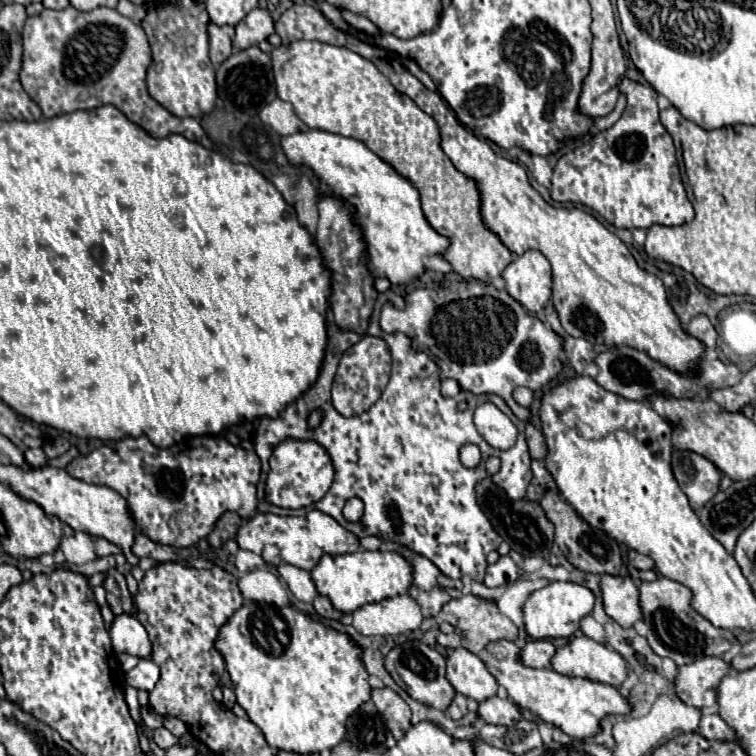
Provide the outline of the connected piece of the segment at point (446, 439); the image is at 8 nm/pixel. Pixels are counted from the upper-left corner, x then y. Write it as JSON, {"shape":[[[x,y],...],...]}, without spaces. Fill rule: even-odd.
{"shape":[[[393,290],[381,294],[375,304],[375,312],[371,316],[371,324],[367,328],[367,334],[381,336],[387,344],[391,344],[391,354],[393,354],[391,380],[389,380],[385,392],[381,394],[381,398],[373,404],[373,408],[369,408],[361,416],[345,418],[333,408],[333,404],[329,404],[329,386],[333,382],[337,360],[339,360],[339,354],[329,354],[321,368],[319,380],[295,404],[291,404],[279,418],[261,418],[261,424],[259,424],[257,436],[255,436],[255,452],[263,462],[263,474],[265,474],[271,450],[277,444],[281,444],[283,440],[295,438],[295,440],[319,442],[331,456],[331,462],[335,468],[335,480],[333,480],[333,486],[329,488],[329,492],[325,494],[325,498],[315,504],[317,510],[335,518],[343,528],[353,532],[357,538],[377,536],[385,542],[397,542],[397,544],[411,548],[413,552],[429,558],[445,576],[449,576],[453,580],[457,580],[461,576],[471,576],[473,580],[483,582],[485,558],[491,550],[499,548],[501,536],[497,536],[497,532],[493,532],[493,526],[489,524],[485,512],[479,508],[477,496],[475,496],[475,486],[485,478],[485,466],[479,464],[475,470],[465,470],[465,466],[459,460],[459,448],[465,444],[483,444],[483,460],[489,456],[499,456],[501,470],[495,474],[493,482],[497,486],[501,486],[503,490],[507,490],[507,496],[511,500],[521,500],[521,498],[525,498],[525,490],[531,482],[531,456],[529,456],[529,450],[525,448],[525,434],[523,434],[525,424],[513,412],[509,412],[509,418],[519,428],[519,438],[517,438],[515,446],[509,450],[493,448],[481,434],[477,434],[477,428],[473,426],[473,410],[477,408],[479,398],[477,396],[469,398],[469,410],[465,410],[465,412],[457,410],[459,402],[455,398],[441,396],[441,390],[439,390],[441,388],[441,382],[439,382],[441,368],[437,368],[437,362],[429,354],[413,350],[413,344],[407,334],[403,334],[403,332],[387,334],[381,330],[379,312],[385,302],[391,302],[399,310],[405,308],[404,298],[395,294]],[[315,408],[321,408],[325,412],[325,418],[317,430],[309,430],[307,428],[307,412],[313,412]],[[355,496],[363,500],[365,514],[359,522],[353,524],[343,518],[341,510],[343,510],[343,504]]]}

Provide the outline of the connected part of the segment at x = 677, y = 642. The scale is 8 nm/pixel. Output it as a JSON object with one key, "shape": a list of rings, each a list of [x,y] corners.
{"shape":[[[661,576],[655,582],[641,582],[639,590],[643,622],[649,626],[647,642],[657,656],[667,656],[675,660],[677,666],[683,666],[705,656],[723,656],[725,652],[729,652],[729,646],[737,642],[735,632],[715,628],[713,624],[709,624],[709,620],[693,610],[691,592],[687,586]]]}

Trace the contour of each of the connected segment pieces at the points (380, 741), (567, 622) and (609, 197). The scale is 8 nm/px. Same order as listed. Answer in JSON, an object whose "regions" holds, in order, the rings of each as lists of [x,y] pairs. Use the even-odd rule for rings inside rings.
{"regions":[[[[373,688],[371,698],[361,704],[353,716],[347,720],[347,740],[357,746],[359,750],[369,750],[371,754],[381,754],[381,750],[391,748],[397,744],[397,740],[409,730],[411,726],[411,708],[405,704],[405,700],[393,692],[391,688]]],[[[551,582],[549,586],[535,590],[523,606],[523,620],[531,638],[569,638],[579,630],[581,618],[589,616],[595,606],[595,596],[589,588],[573,582]]],[[[629,78],[621,80],[619,90],[627,96],[627,106],[621,118],[611,128],[597,132],[587,142],[581,142],[557,160],[551,180],[551,198],[555,202],[583,204],[601,214],[607,222],[611,222],[617,228],[649,228],[653,224],[679,226],[691,222],[695,212],[681,182],[673,140],[659,122],[657,92],[649,84],[639,84]]]]}

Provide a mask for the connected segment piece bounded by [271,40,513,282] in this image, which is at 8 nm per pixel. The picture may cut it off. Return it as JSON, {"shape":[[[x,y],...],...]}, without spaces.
{"shape":[[[297,40],[289,46],[275,48],[271,58],[277,96],[291,102],[295,114],[309,128],[363,142],[417,186],[425,218],[439,234],[451,238],[451,248],[443,256],[459,276],[481,282],[491,282],[501,276],[503,268],[513,260],[513,254],[483,222],[477,182],[459,172],[445,156],[439,126],[429,114],[411,98],[397,92],[373,62],[347,48]]]}

